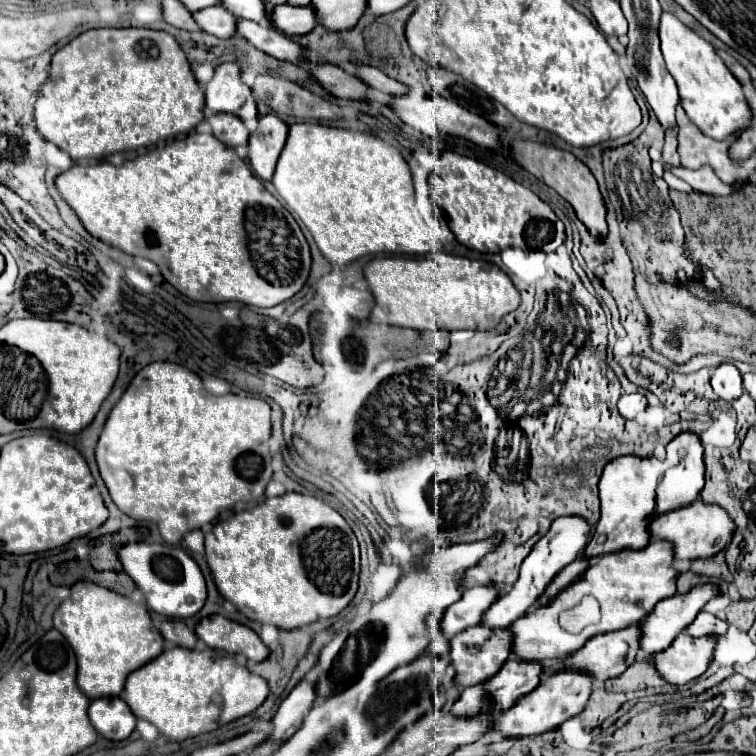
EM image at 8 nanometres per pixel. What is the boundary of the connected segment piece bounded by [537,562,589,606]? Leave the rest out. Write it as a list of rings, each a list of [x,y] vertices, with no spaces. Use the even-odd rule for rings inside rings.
[[[571,562],[565,570],[561,570],[561,574],[557,574],[557,578],[553,578],[553,582],[549,584],[549,590],[541,594],[541,598],[537,600],[537,606],[543,606],[545,602],[549,602],[549,598],[553,598],[553,594],[557,594],[557,590],[565,590],[569,582],[575,582],[577,578],[581,578],[581,570],[585,570],[585,566],[589,566],[589,562]]]

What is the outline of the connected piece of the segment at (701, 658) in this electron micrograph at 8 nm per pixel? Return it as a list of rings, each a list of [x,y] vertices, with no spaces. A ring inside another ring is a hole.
[[[681,632],[667,650],[653,654],[653,664],[667,682],[687,684],[709,668],[715,646],[717,636],[693,638]]]

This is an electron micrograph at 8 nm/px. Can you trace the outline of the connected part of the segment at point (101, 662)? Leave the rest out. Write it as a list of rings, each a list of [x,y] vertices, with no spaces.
[[[77,582],[71,586],[71,596],[61,602],[57,612],[53,614],[53,626],[65,636],[69,646],[77,656],[77,686],[87,694],[87,698],[103,698],[103,696],[119,696],[125,688],[125,678],[141,668],[145,662],[153,660],[163,652],[163,636],[159,630],[155,632],[153,622],[149,618],[145,604],[135,604],[133,600],[93,582]]]

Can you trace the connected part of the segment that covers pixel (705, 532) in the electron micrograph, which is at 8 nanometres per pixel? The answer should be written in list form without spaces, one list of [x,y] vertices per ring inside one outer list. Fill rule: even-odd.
[[[701,498],[691,502],[689,506],[665,512],[657,516],[651,526],[651,536],[667,540],[675,546],[675,558],[677,560],[695,560],[695,558],[711,558],[719,552],[723,552],[735,534],[735,522],[729,518],[727,510],[723,510],[717,504],[705,504]]]

